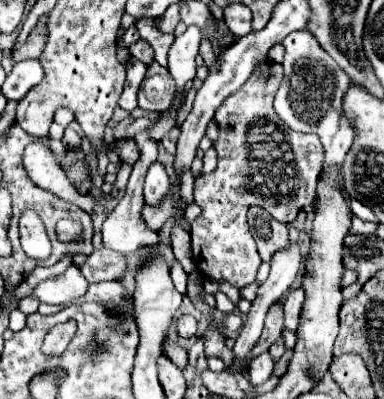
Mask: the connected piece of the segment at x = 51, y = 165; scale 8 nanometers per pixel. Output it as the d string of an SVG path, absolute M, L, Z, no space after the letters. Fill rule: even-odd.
M49 136L39 138L37 142L33 142L25 148L23 166L29 174L29 178L37 186L41 186L41 188L49 190L51 194L79 206L85 212L93 210L93 204L95 204L93 198L79 194L62 169L59 168L59 164L55 162L51 146L49 146Z

